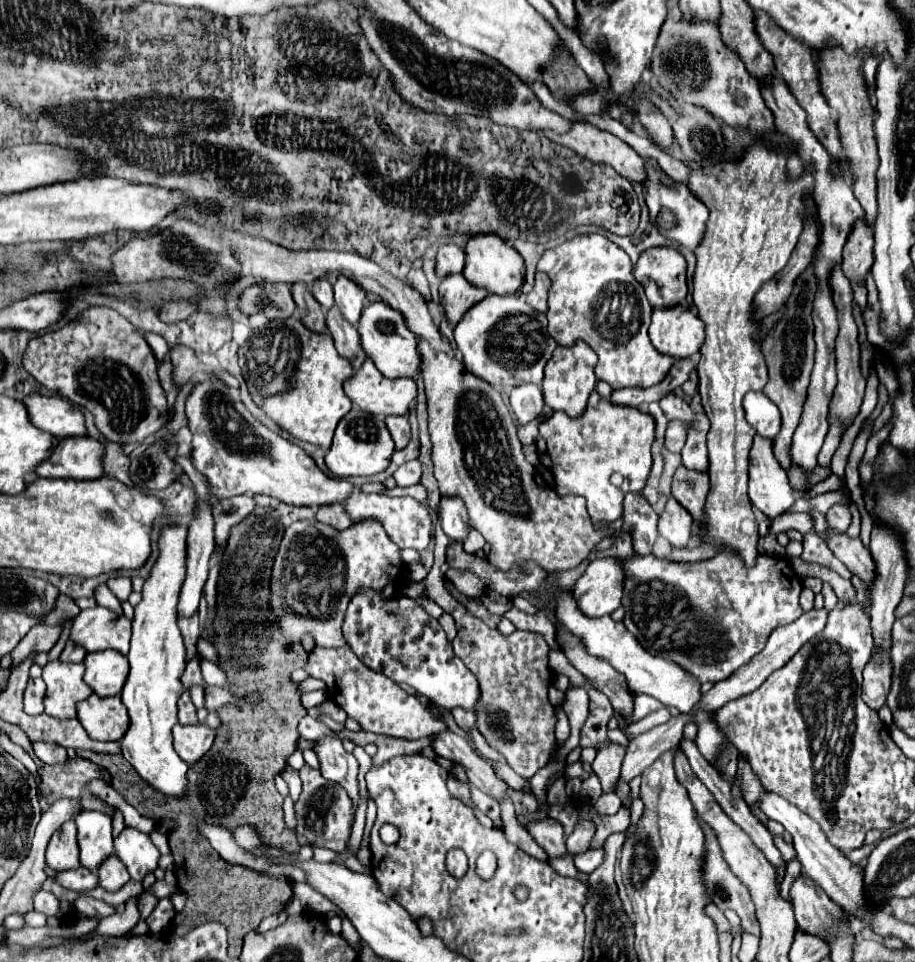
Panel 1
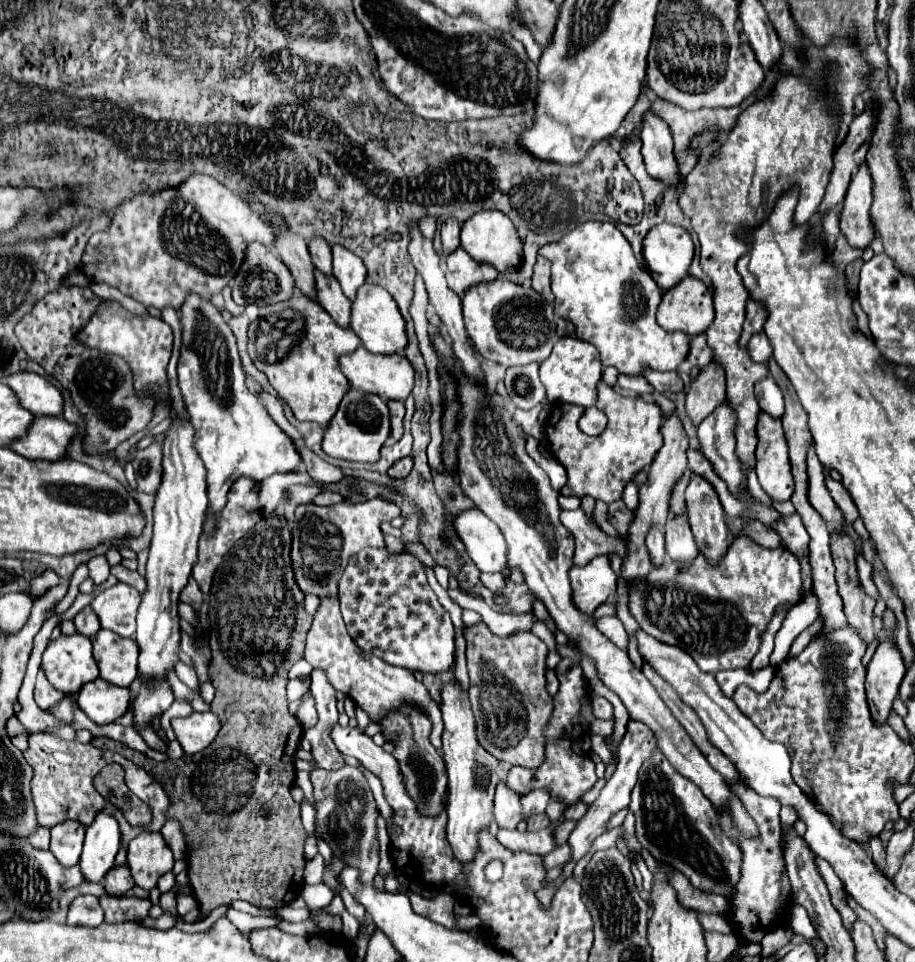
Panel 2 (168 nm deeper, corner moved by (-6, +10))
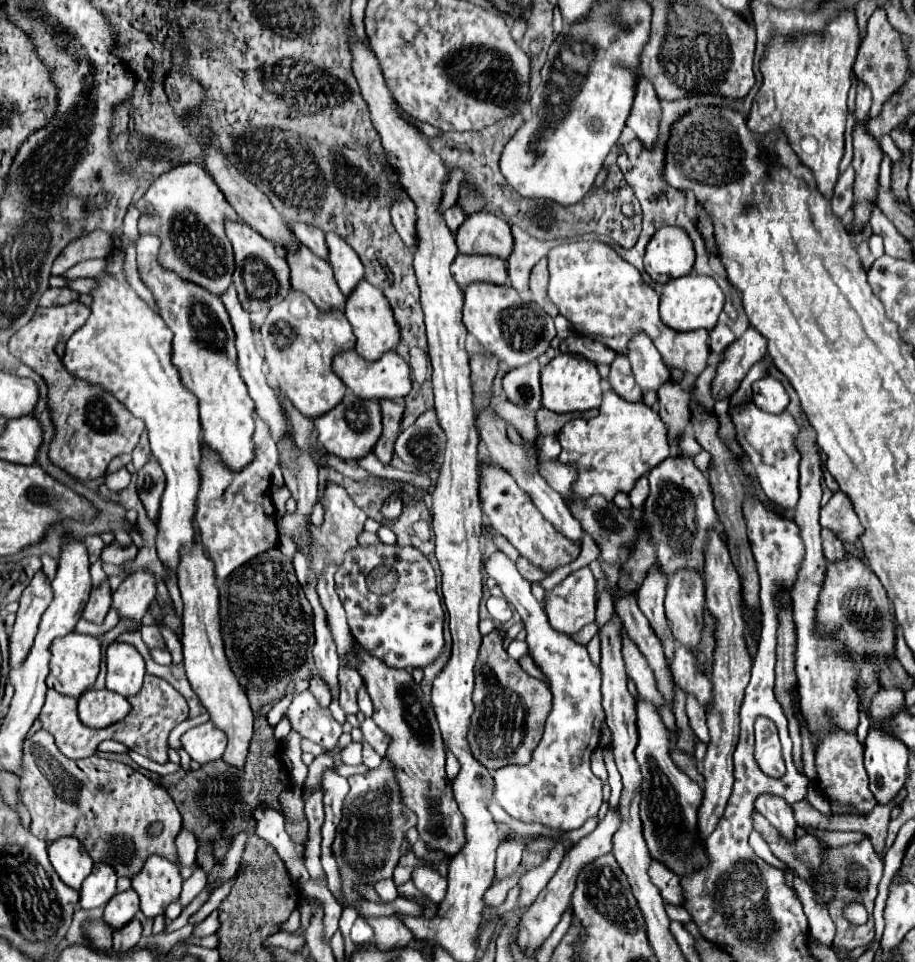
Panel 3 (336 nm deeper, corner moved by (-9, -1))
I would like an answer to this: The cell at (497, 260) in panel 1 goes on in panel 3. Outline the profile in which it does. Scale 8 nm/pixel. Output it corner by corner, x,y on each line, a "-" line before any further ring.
473,213
465,219
463,227
455,235
459,253
469,255
493,255
497,259
509,259
513,253
511,227
495,213

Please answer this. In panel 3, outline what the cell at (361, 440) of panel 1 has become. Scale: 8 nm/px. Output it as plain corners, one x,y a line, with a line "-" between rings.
351,393
343,397
343,401
331,409
327,415
321,415
315,419
317,439
325,447
327,453
343,459
343,461
359,461
365,455
373,453
373,447
377,445
377,439
383,435
383,423
381,423
381,405
373,399
359,399

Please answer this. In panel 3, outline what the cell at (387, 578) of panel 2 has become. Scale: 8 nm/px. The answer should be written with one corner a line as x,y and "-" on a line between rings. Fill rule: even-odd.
367,545
367,547
355,547
345,553
343,565
337,569
335,575
335,587
337,595
347,611
347,623
357,639
357,643
369,651
373,657
381,659
389,667
397,669
425,669
433,665
445,645
443,639
443,623
445,615
441,609
441,601
437,595
437,583
435,583
435,571
427,557
415,549
415,547
399,547
399,545
-
389,571
397,573
397,579
391,581
387,575

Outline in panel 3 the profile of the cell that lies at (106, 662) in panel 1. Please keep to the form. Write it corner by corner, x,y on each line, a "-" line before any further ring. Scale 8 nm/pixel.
113,641
105,653
107,689
123,697
135,695
145,677
145,661
129,643

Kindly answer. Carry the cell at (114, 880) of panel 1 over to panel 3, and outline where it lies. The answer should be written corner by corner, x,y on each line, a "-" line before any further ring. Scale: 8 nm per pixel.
133,889
121,891
117,893
107,905
105,905
105,923
111,925
111,929
119,929
125,923
129,923
129,919
135,917
135,913
139,911
139,897

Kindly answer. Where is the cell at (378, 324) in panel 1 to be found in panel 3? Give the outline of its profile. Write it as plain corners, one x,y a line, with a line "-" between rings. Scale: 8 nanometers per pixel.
365,279
349,295
345,305
345,317
349,319
353,327
353,333
357,337
355,349
363,359
377,361
381,355
385,355
385,351
395,351
401,339
401,329
397,327
397,321
393,319
393,311
389,311
389,301
385,299
385,295
381,295
381,291
377,291
377,287
373,287

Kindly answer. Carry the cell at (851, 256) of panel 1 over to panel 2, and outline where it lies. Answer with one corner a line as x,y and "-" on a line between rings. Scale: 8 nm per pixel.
860,164
858,172
852,176
842,212
840,212
840,232
844,232
846,240
854,248
866,248
872,240
872,178
866,164

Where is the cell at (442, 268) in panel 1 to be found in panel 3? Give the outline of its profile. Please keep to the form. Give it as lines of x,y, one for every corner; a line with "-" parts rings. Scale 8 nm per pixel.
451,207
451,209
445,211
445,223
447,223
451,233
457,233
457,229
461,227
463,221
465,221
465,215
463,215
463,211
459,207

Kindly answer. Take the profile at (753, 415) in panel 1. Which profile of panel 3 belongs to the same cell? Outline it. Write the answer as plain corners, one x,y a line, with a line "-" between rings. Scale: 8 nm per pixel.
763,377
753,383
753,403
767,413
783,413
789,405
789,395
773,377

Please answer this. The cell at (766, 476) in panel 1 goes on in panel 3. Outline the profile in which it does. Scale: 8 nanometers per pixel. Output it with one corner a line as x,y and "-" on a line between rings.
753,403
743,405
743,407
731,407
729,413
731,413
731,419
737,429
737,441
743,447
765,495
773,503
777,503
785,509
793,509
799,499
799,489
797,489
799,453
795,449
795,437
799,433
799,425
795,423
795,419
791,417
789,411
785,411
781,415
769,415
761,409
757,409

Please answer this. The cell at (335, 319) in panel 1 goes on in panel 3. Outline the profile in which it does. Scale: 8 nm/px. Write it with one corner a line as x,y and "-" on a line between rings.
305,245
287,257
291,267
291,287
305,293
321,311
331,311
337,307
343,311
347,299
341,295
337,281
333,279
333,269
327,261
315,257

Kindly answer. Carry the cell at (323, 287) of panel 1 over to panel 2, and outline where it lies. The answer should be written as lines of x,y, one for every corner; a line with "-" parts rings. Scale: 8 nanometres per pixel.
314,234
308,242
308,250
310,250
310,256
312,256
312,264
320,270
320,272
332,272
332,256
330,256
330,246
328,242

